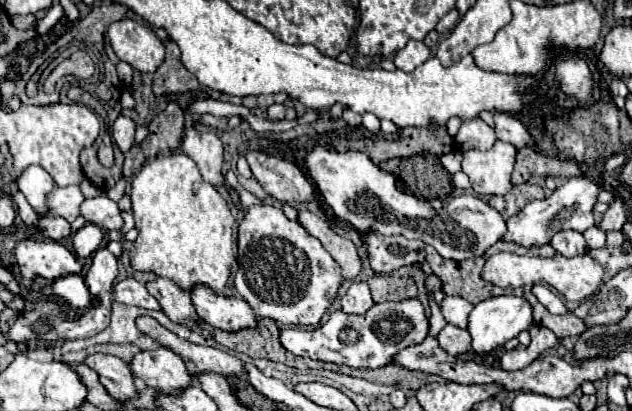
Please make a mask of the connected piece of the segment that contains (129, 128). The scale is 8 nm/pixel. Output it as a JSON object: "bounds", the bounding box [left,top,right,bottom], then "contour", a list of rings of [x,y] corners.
{"bounds":[112,117,136,153],"contour":[[[118,117],[116,121],[114,121],[114,125],[112,125],[112,137],[114,137],[114,141],[118,143],[118,147],[126,153],[130,147],[132,147],[132,143],[134,143],[134,131],[136,131],[136,125],[134,125],[134,121],[132,119],[128,119],[128,117]]]}

